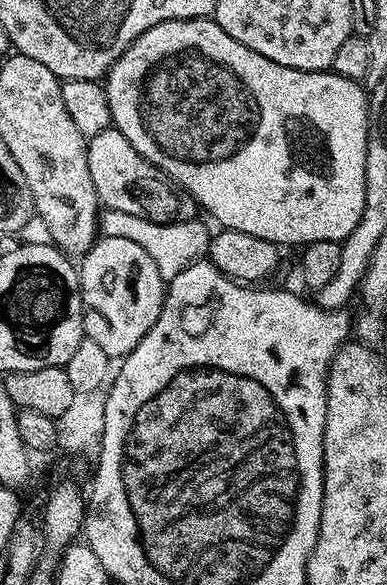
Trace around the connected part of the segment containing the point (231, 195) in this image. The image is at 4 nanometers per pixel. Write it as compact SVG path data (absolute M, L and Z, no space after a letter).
M208 17L176 18L170 22L160 22L151 28L147 28L147 32L143 32L143 36L136 38L127 48L127 52L123 52L123 56L119 56L119 60L115 60L115 64L109 69L108 74L103 79L103 85L105 87L105 95L109 101L109 107L111 108L112 125L119 132L123 132L123 136L127 136L127 140L131 140L131 146L139 152L139 156L143 156L148 162L155 164L155 168L162 170L180 189L190 194L197 202L198 207L204 213L206 210L218 222L216 224L218 227L234 230L235 232L247 232L250 236L263 236L263 240L276 242L278 247L281 248L286 248L285 246L301 248L310 242L318 242L319 240L331 240L332 242L342 243L347 236L351 236L351 232L355 232L355 224L361 222L363 208L365 207L365 173L367 172L367 152L369 151L369 94L361 82L334 74L332 69L300 70L299 68L287 68L283 64L275 64L275 60L267 60L267 56L259 56L259 52L251 52L251 48L239 44L239 40L231 40L231 36L227 36L227 32L223 32L223 28L219 28L219 24L214 22L212 17Z

